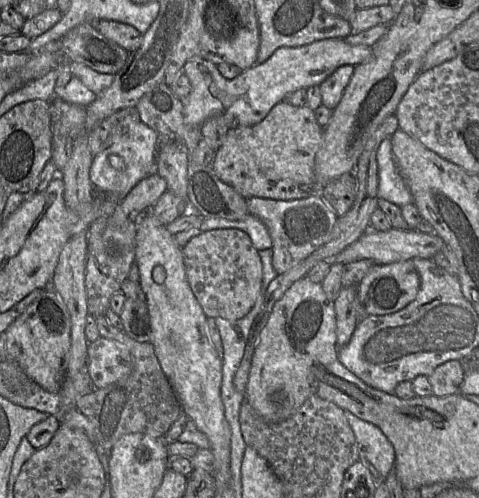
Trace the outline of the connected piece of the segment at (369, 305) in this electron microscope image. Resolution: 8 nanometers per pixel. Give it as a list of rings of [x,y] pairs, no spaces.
[[[412,260],[373,264],[357,285],[357,296],[368,315],[387,315],[405,308],[417,296],[420,277]]]

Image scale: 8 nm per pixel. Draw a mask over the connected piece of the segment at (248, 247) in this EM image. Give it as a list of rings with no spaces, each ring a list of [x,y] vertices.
[[[237,228],[201,232],[182,247],[186,275],[207,317],[235,320],[245,316],[262,291],[262,262],[249,235]]]

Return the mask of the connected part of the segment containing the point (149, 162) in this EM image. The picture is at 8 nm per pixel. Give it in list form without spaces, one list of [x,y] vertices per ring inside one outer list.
[[[138,122],[113,144],[94,156],[90,179],[95,192],[107,194],[116,201],[124,199],[141,180],[157,173],[158,148],[159,134],[143,122]]]

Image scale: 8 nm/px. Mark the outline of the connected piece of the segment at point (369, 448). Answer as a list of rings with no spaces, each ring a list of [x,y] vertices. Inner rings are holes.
[[[344,410],[344,414],[356,438],[359,461],[366,460],[373,464],[380,475],[379,482],[384,482],[395,462],[393,445],[376,425],[348,410]]]

